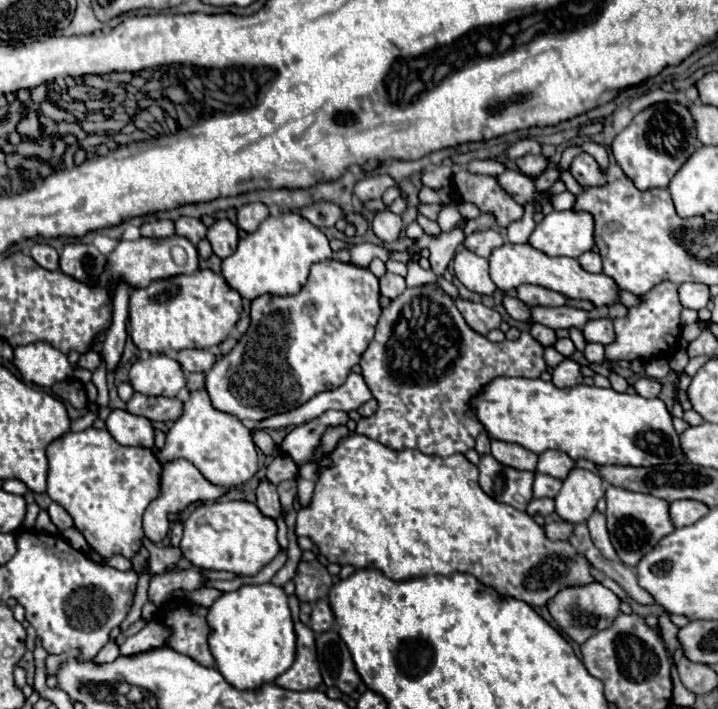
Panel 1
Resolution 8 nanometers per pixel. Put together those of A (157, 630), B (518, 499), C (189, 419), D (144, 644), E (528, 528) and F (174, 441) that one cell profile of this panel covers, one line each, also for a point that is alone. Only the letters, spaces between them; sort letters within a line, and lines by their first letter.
A D
B
C F
E

